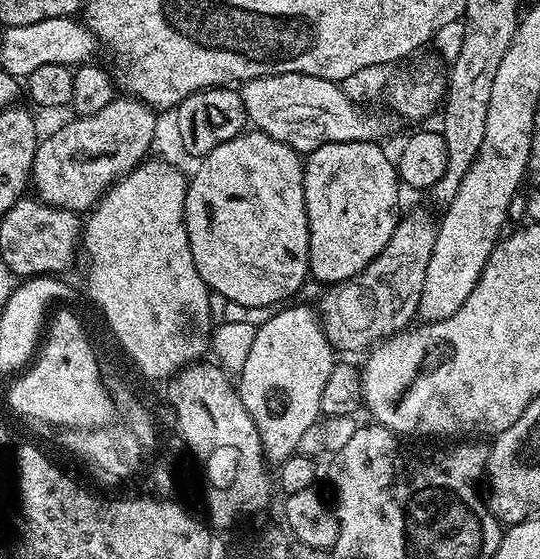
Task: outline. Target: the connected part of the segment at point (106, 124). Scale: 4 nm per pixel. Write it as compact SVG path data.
M113 98L106 109L93 115L72 117L65 127L37 142L30 183L40 202L77 213L91 212L117 179L144 162L156 135L157 112L138 99L123 98Z

